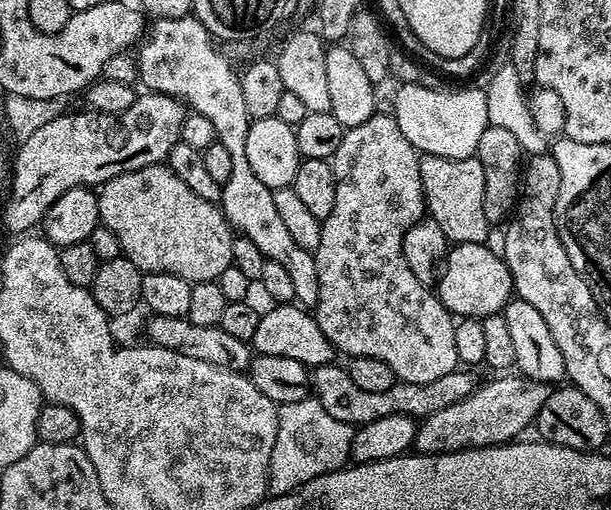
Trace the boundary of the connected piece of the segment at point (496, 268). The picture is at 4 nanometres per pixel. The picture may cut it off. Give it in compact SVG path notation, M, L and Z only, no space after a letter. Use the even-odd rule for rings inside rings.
M460 242L448 249L447 257L441 266L441 273L437 278L437 293L445 308L453 316L459 318L487 318L490 314L500 313L504 306L513 298L511 273L504 262L502 253L490 250L490 245L481 242Z

